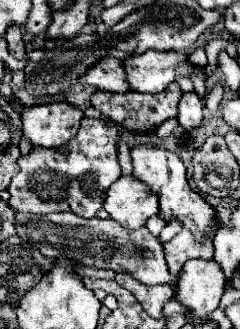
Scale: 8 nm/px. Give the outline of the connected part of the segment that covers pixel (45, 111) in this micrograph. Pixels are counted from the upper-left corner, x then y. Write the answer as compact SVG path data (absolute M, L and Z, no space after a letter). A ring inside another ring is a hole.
M68 103L34 105L22 113L24 137L34 147L56 149L68 143L76 133L84 113Z

